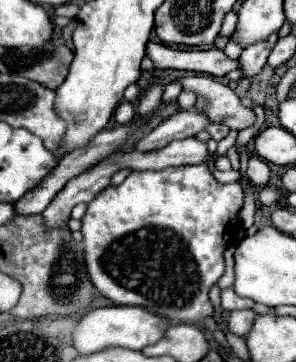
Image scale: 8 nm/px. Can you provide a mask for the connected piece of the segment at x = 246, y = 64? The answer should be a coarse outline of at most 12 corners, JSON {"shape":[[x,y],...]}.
{"shape":[[277,34],[243,50],[239,70],[253,78],[265,66]]}

